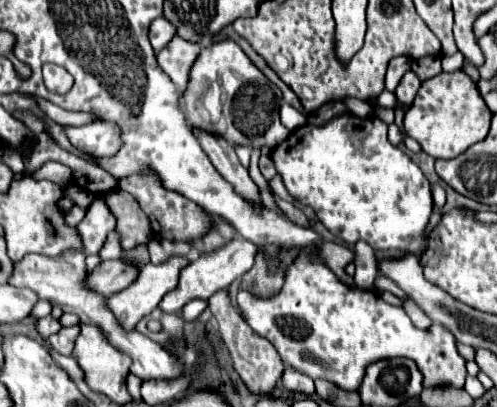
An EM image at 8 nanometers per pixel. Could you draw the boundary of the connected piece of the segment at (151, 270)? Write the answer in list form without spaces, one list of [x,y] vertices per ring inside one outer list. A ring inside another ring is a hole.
[[[176,256],[176,258],[170,258],[170,260],[166,260],[164,264],[158,264],[158,266],[156,264],[146,264],[140,270],[138,278],[126,290],[122,290],[120,294],[114,294],[106,300],[106,308],[116,316],[116,320],[120,322],[120,326],[126,332],[132,332],[136,328],[136,324],[158,306],[158,302],[164,298],[164,294],[170,292],[172,288],[176,288],[180,268],[184,268],[188,262],[190,262],[188,258],[178,258]]]

